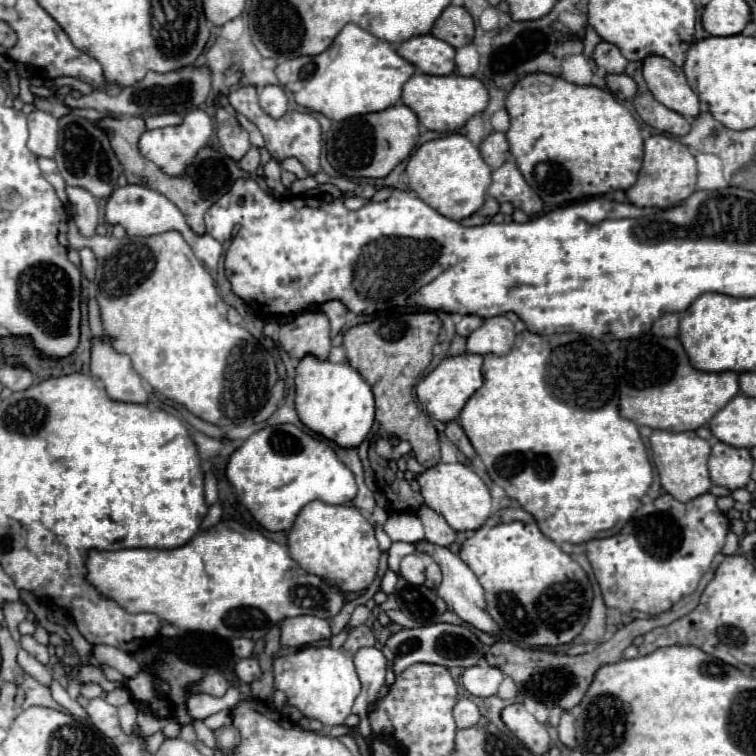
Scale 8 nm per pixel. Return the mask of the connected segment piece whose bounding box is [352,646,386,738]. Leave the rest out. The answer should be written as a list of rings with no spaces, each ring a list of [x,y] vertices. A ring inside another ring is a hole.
[[[378,646],[372,648],[360,648],[354,654],[354,666],[358,672],[358,678],[362,682],[362,692],[356,698],[356,704],[352,708],[354,714],[360,716],[360,724],[358,724],[358,734],[362,738],[368,738],[372,734],[372,728],[368,724],[368,714],[366,714],[366,706],[368,702],[374,700],[376,692],[382,688],[384,684],[384,674],[386,674],[386,658],[382,654],[382,650]]]

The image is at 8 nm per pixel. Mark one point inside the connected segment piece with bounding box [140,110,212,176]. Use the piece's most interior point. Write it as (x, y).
(172, 148)

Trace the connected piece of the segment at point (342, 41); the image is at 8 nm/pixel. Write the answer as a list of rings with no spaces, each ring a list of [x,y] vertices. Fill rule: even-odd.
[[[346,24],[322,54],[286,60],[282,70],[282,86],[294,94],[294,100],[330,120],[346,120],[398,104],[404,82],[414,74],[414,66],[400,58],[388,42],[378,40],[356,24]]]

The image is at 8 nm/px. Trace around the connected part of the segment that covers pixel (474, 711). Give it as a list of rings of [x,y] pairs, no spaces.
[[[460,698],[460,700],[456,702],[454,712],[456,712],[456,724],[458,724],[458,728],[470,728],[470,726],[474,726],[474,724],[478,722],[478,718],[480,718],[478,706],[476,706],[472,700],[468,700],[468,698]]]

